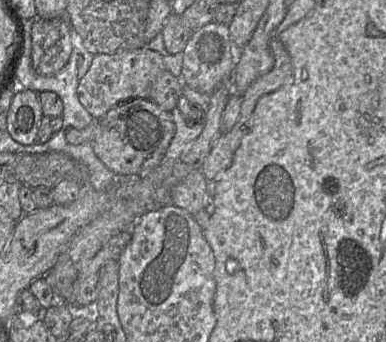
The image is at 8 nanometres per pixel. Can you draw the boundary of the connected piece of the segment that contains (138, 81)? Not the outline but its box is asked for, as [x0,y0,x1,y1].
[77,46,166,119]

